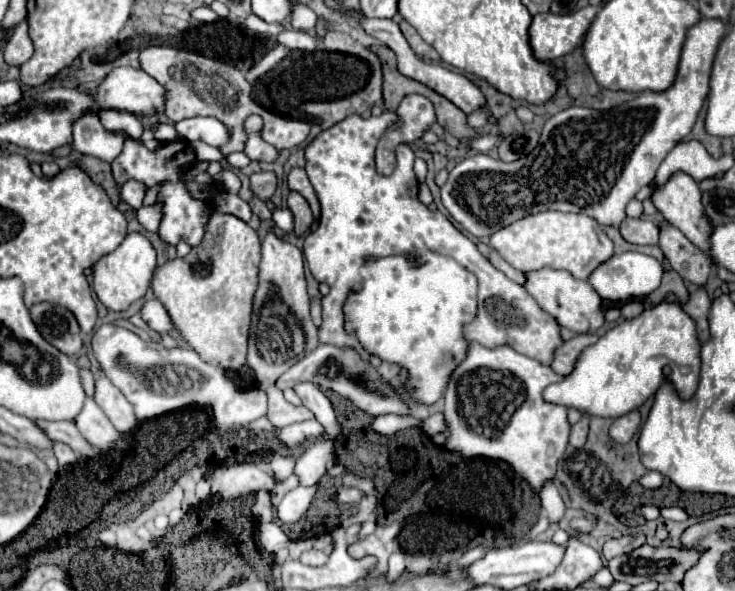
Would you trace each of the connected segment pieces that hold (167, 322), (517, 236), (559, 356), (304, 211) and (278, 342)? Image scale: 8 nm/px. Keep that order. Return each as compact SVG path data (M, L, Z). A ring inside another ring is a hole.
M145 300L141 306L141 318L147 322L147 326L159 334L165 334L173 328L171 318L163 304L159 300Z
M557 210L529 214L513 222L511 226L497 230L489 238L489 246L495 248L501 258L505 258L513 268L521 272L531 272L549 266L555 270L567 270L571 276L581 280L585 280L599 264L603 264L613 256L609 254L613 244L609 244L607 236L599 230L595 218Z
M579 334L579 336L573 336L571 340L565 340L553 354L553 362L551 362L551 368L561 374L561 376L567 376L577 360L577 356L581 354L581 350L589 344L597 342L597 336L595 334Z
M289 192L287 204L289 204L289 208L295 216L295 234L299 234L299 236L307 234L307 230L313 222L313 214L311 214L311 208L309 208L307 200L299 192Z
M267 230L261 240L261 262L259 262L259 284L253 296L253 316L249 332L249 354L247 364L255 372L257 382L265 388L287 372L301 356L315 350L317 326L309 314L309 294L303 274L303 254L295 244L281 240L273 230ZM295 330L303 336L301 344L295 342Z

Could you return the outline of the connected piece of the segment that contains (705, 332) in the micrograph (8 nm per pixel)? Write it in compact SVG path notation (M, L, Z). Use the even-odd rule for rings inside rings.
M697 288L695 292L689 294L689 300L683 302L683 310L695 320L699 342L707 342L709 338L709 324L707 324L709 308L711 308L711 298L705 288Z

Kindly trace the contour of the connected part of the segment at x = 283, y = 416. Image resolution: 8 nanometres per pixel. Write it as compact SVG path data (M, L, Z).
M275 386L267 388L267 398L269 398L267 418L273 422L275 428L283 428L283 426L289 426L289 424L313 418L311 410L307 410L305 406L293 406L293 404L289 404L283 398L283 394L279 392L279 388L275 388Z

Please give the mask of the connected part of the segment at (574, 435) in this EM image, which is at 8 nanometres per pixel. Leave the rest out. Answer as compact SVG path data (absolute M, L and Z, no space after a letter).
M583 416L577 424L571 426L571 434L569 434L569 444L573 448L581 448L587 440L587 430L589 430L589 418Z

